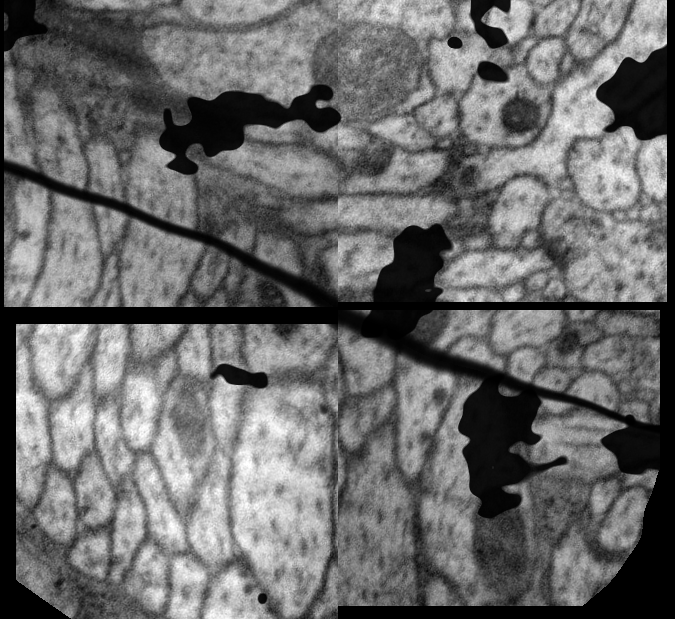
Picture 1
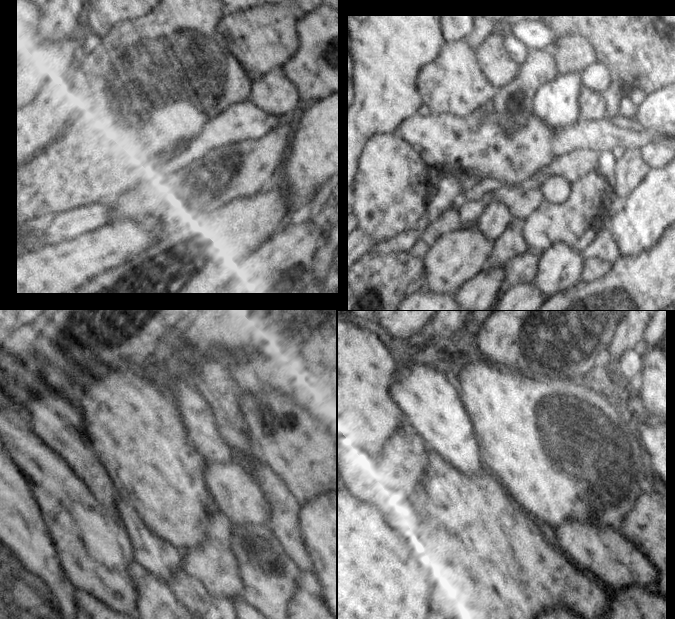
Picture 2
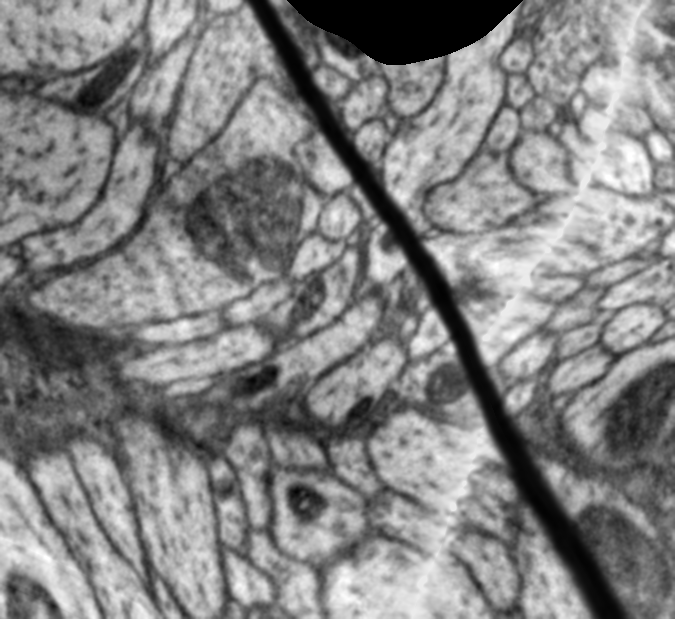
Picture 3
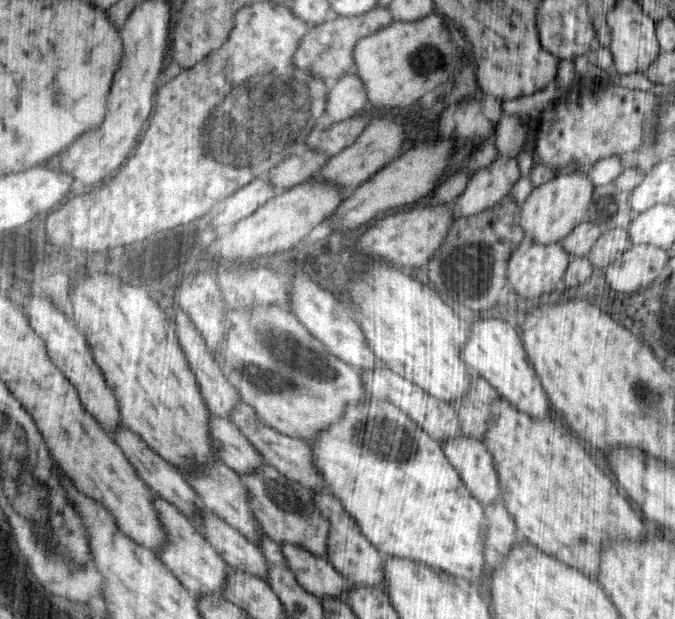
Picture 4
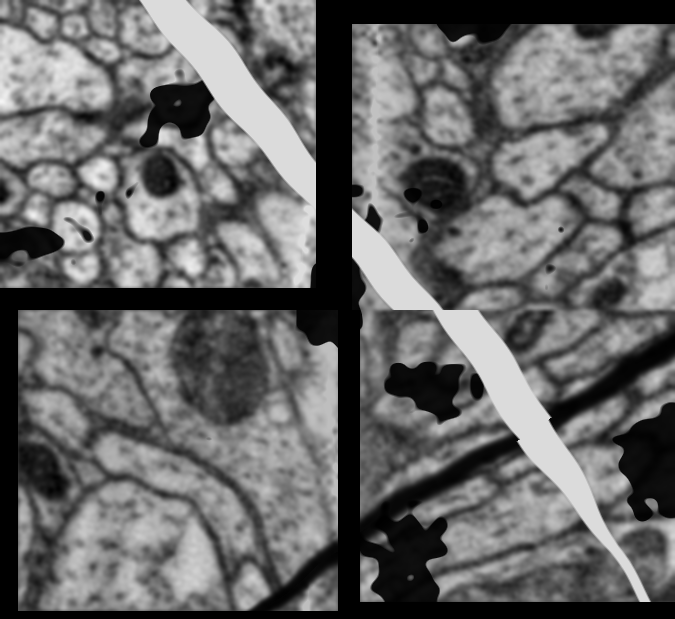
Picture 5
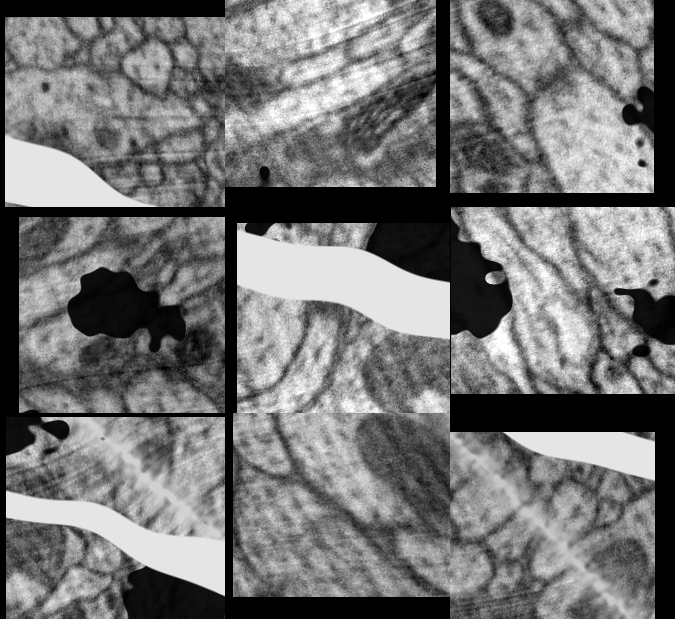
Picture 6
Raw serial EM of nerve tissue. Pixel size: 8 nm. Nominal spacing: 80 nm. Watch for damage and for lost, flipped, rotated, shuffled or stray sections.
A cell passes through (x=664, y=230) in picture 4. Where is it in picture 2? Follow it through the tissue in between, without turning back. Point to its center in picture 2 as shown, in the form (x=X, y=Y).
(x=560, y=268)

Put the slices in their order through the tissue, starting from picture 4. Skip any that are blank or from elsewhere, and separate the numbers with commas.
4, 5, 1, 3, 6, 2

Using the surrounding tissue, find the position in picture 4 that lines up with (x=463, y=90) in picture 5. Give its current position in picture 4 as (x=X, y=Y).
(x=558, y=289)

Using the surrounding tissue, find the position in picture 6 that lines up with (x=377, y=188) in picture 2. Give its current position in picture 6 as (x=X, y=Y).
(x=204, y=227)

